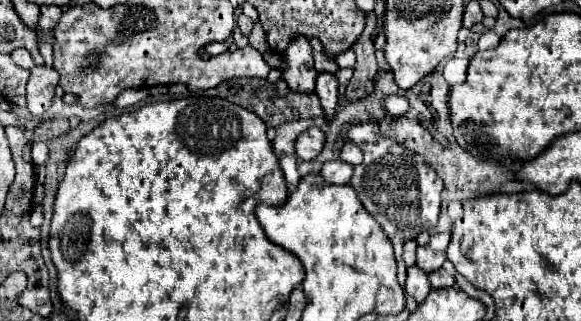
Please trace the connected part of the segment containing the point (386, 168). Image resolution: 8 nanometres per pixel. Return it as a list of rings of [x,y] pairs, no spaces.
[[[371,118],[369,122],[353,126],[345,138],[337,138],[333,144],[333,154],[341,154],[341,146],[345,140],[355,142],[363,152],[363,162],[353,166],[353,176],[349,184],[357,192],[363,208],[381,224],[387,238],[391,240],[395,248],[397,258],[397,276],[399,284],[405,284],[405,264],[401,258],[403,244],[411,238],[415,238],[421,230],[433,228],[439,218],[439,206],[441,206],[441,190],[443,180],[437,176],[437,172],[423,160],[419,154],[413,154],[403,144],[395,142],[393,138],[379,132],[379,120]]]

